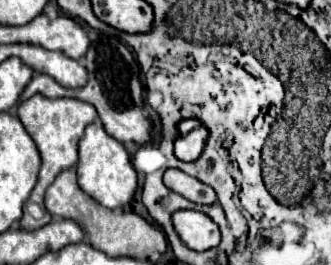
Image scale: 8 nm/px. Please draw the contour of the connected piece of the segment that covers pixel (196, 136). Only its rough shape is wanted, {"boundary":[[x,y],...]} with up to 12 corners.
{"boundary":[[182,120],[174,154],[194,162],[204,152],[208,128],[200,120]]}

